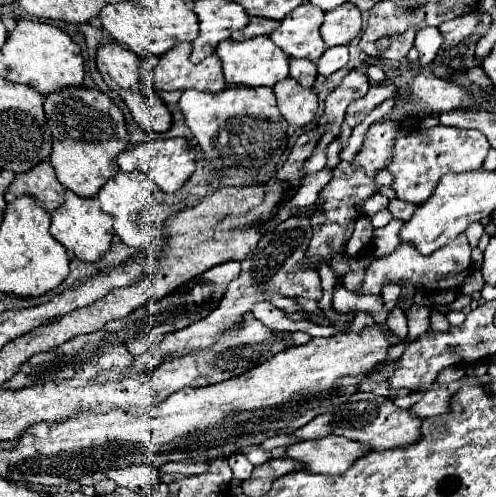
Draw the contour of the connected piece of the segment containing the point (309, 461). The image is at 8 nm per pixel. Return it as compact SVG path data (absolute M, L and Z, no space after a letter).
M319 438L289 446L287 456L305 462L307 470L315 474L343 474L371 450L371 446L347 438Z

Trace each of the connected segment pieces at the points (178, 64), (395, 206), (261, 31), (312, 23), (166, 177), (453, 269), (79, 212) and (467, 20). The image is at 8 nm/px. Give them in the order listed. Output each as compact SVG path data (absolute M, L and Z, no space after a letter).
M181 42L181 46L173 48L169 54L163 54L155 66L155 70L145 73L141 76L140 88L145 95L151 95L158 91L174 91L174 90L203 90L203 92L221 92L227 88L225 76L223 76L223 68L221 68L221 60L213 54L209 58L205 58L201 64L193 64L189 60L191 54L191 44L189 42Z
M395 198L395 200L389 202L389 212L393 214L393 218L403 220L403 222L407 222L407 220L413 216L413 210L415 210L415 208L417 208L417 206L413 206L413 204L409 204L409 202L401 202L399 198Z
M251 18L249 26L237 30L231 34L233 40L249 40L249 38L255 38L255 36L269 36L275 28L279 26L277 20L263 20L263 18Z
M305 2L281 20L281 26L269 36L291 58L319 60L325 52L325 42L319 36L323 24L323 10Z
M165 138L155 142L143 142L137 146L129 146L117 156L117 164L121 172L139 170L147 174L163 192L177 192L195 172L195 162L197 162L195 148L185 138Z
M459 234L453 242L449 242L447 246L441 246L431 256L419 254L415 250L415 246L401 244L393 254L371 262L371 266L365 272L365 282L359 292L361 294L381 294L383 284L401 284L401 286L409 284L417 292L427 292L427 290L435 290L435 288L457 288L463 284L463 280L469 274L469 268L471 268L469 254L471 254L471 248L467 246L465 234Z
M69 192L65 194L65 204L61 204L51 214L51 236L61 242L69 252L73 252L83 262L97 262L111 246L111 240L115 236L113 230L113 218L101 210L101 204L97 198L79 198L77 194Z
M479 12L475 14L467 14L467 16L461 16L461 18L455 18L455 20L449 20L449 22L443 22L439 26L439 32L443 36L443 44L439 50L453 50L461 40L465 40L469 34L475 32L479 24Z

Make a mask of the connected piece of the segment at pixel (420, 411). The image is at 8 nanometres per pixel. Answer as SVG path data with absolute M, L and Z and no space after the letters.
M427 390L423 400L417 402L411 410L421 416L421 418L429 418L429 416L439 416L445 414L449 410L449 402L451 402L451 392L449 390Z

